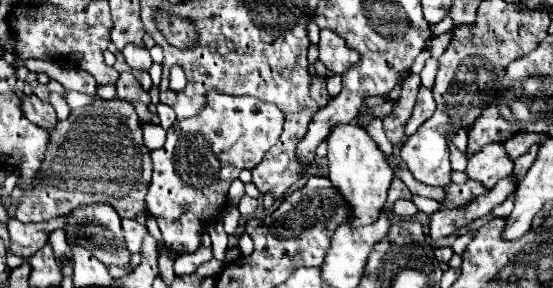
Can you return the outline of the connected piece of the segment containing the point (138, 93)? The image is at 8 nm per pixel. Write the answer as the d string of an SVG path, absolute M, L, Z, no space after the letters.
M123 72L119 75L116 82L116 95L120 99L130 102L142 102L149 104L151 98L149 94L141 87L140 83L130 72Z

